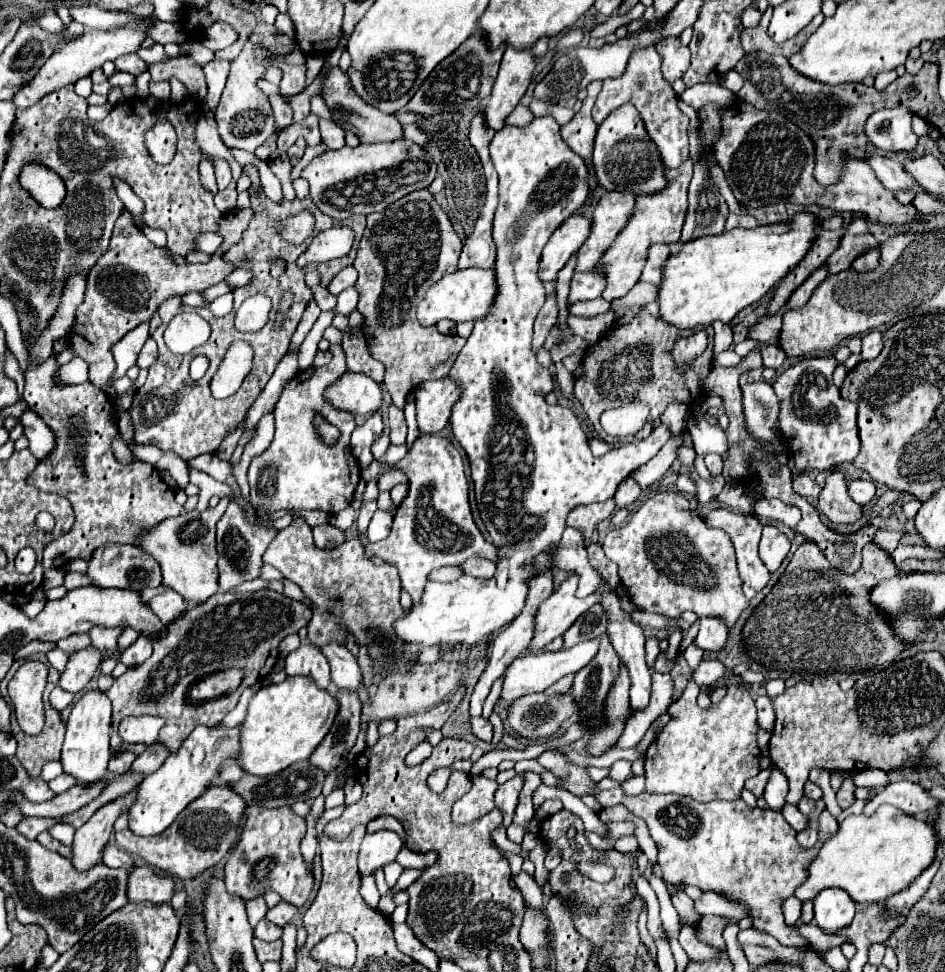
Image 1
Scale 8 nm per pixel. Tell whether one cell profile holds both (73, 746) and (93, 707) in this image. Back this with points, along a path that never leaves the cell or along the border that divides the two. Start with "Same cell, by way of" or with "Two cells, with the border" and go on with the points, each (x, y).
Same cell, by way of (87, 738)

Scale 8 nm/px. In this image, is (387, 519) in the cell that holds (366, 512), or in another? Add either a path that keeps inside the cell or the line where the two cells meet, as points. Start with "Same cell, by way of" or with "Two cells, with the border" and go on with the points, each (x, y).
Two cells, with the border (370, 542), (369, 537), (367, 536), (367, 530), (374, 513), (379, 509)

